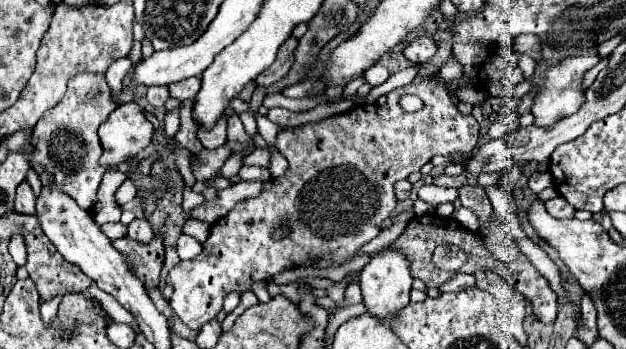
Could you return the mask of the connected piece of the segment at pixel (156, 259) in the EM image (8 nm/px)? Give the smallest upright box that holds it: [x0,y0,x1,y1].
[114,235,164,289]

